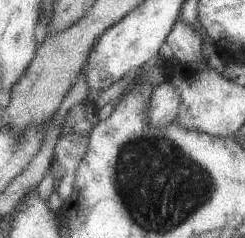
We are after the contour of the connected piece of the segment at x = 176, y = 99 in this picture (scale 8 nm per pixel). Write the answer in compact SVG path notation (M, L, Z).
M161 83L154 88L152 101L149 107L149 118L157 128L169 126L176 120L180 107L180 95L171 83Z

